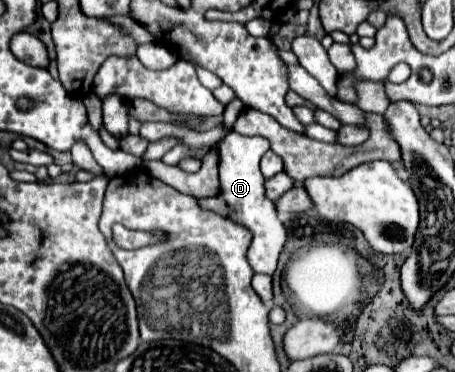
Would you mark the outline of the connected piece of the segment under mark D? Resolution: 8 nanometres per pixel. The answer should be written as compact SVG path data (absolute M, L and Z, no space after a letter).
M230 132L224 140L220 140L214 146L200 146L198 150L193 150L185 145L178 144L169 150L162 161L168 165L175 166L182 159L193 158L202 161L210 150L218 152L218 162L220 162L220 192L212 198L202 198L200 206L204 210L216 212L220 216L232 218L238 224L246 226L252 232L252 244L248 248L248 262L254 272L262 274L274 274L280 250L286 242L286 230L282 222L276 216L274 202L264 196L264 176L260 172L260 158L268 150L268 140L262 136L242 136L238 132Z

